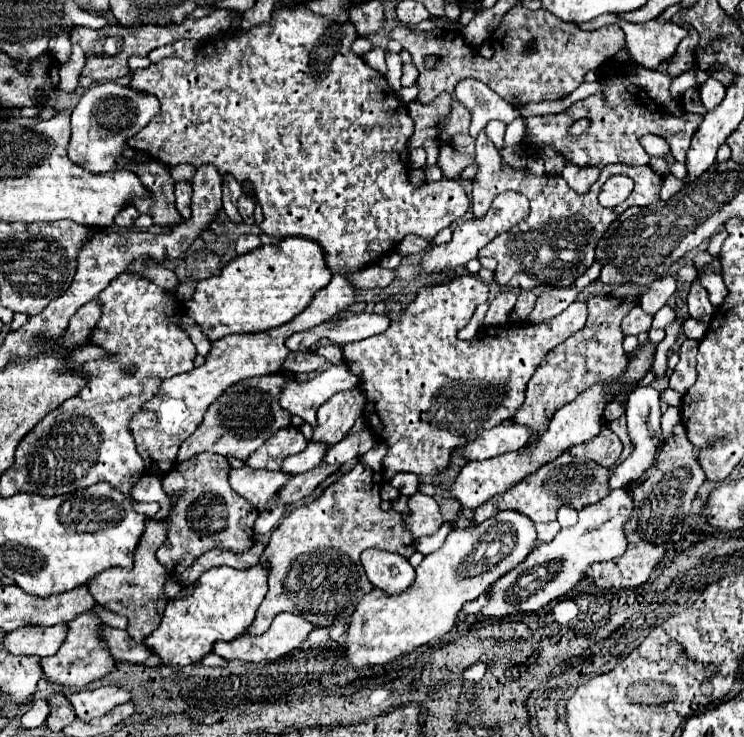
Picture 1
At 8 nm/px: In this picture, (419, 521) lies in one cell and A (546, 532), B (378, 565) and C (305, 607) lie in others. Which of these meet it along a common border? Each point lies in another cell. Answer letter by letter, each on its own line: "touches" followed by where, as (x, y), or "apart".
A: apart
B: apart
C: touches (407, 528)

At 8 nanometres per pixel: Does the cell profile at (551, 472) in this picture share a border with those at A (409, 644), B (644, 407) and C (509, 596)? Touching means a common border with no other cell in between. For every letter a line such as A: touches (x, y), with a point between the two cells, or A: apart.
A: touches (523, 514)
B: touches (608, 479)
C: touches (596, 502)

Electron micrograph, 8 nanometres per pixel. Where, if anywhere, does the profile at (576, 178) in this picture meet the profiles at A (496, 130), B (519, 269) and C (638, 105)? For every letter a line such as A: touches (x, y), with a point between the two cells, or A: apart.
A: apart
B: touches (574, 189)
C: touches (581, 165)

